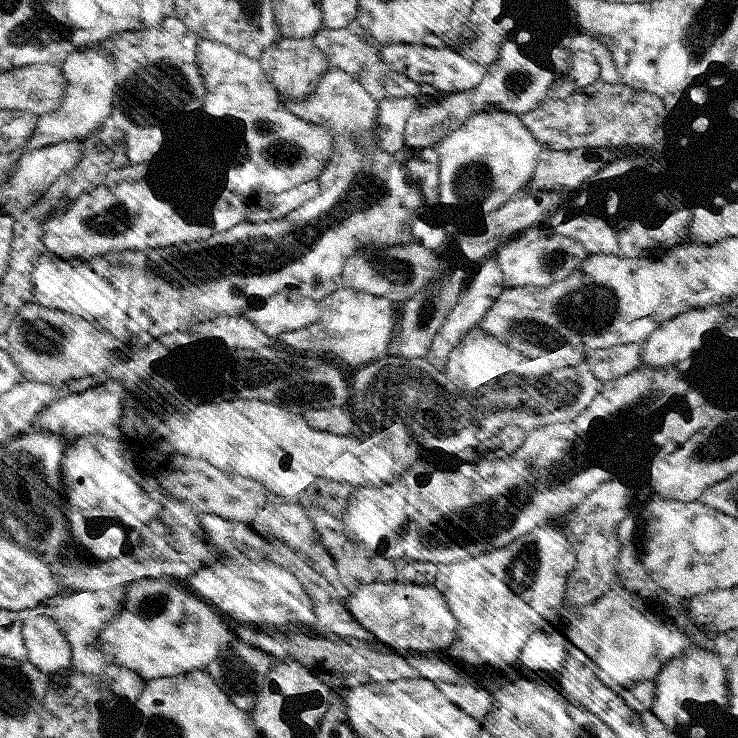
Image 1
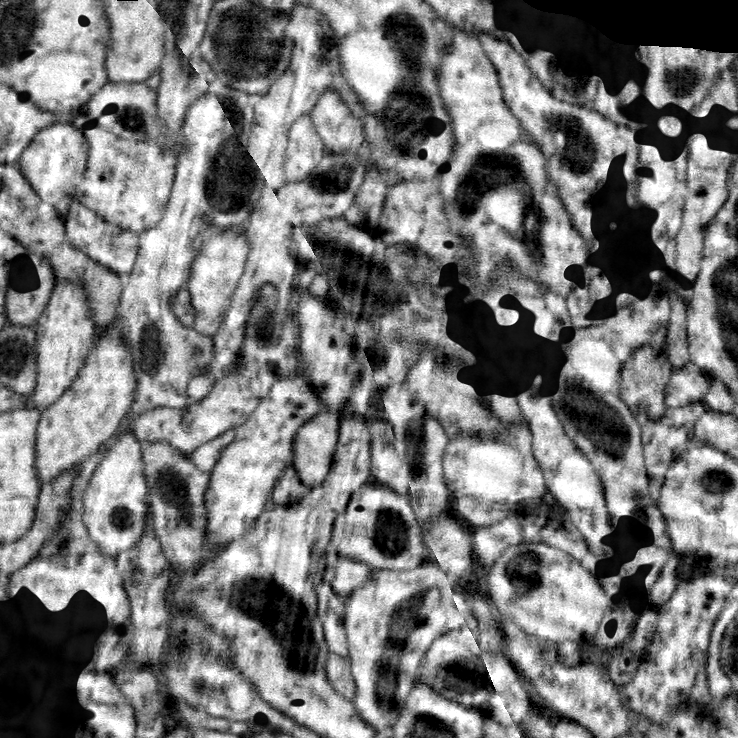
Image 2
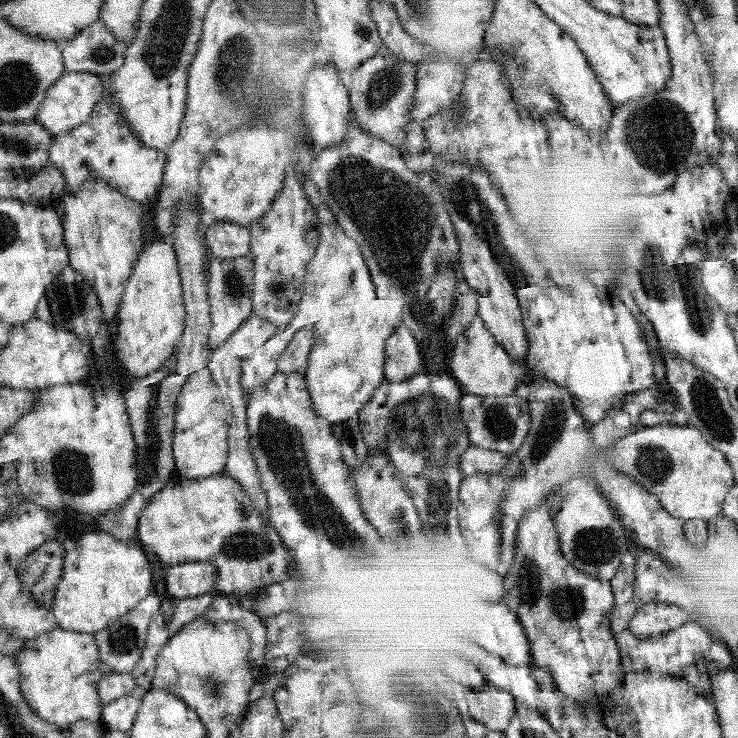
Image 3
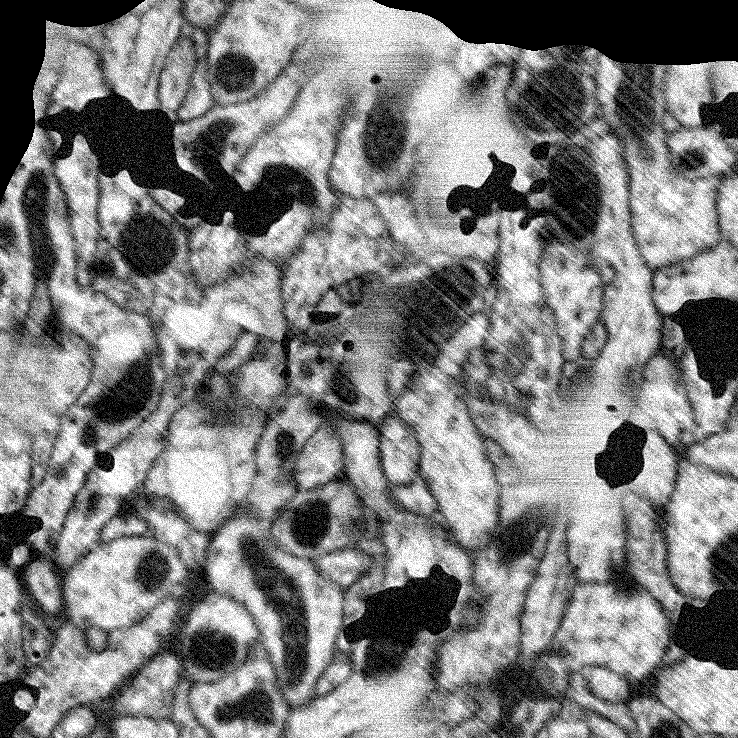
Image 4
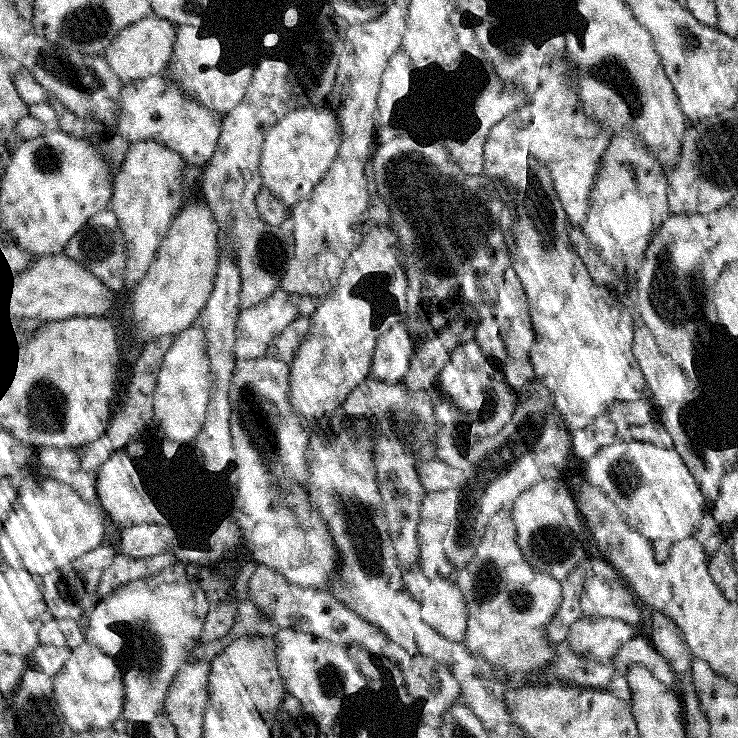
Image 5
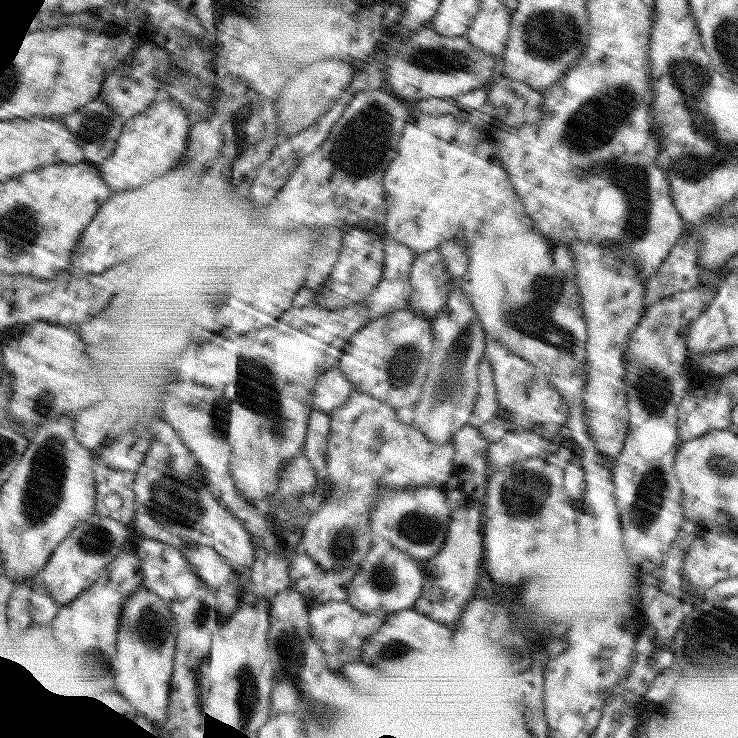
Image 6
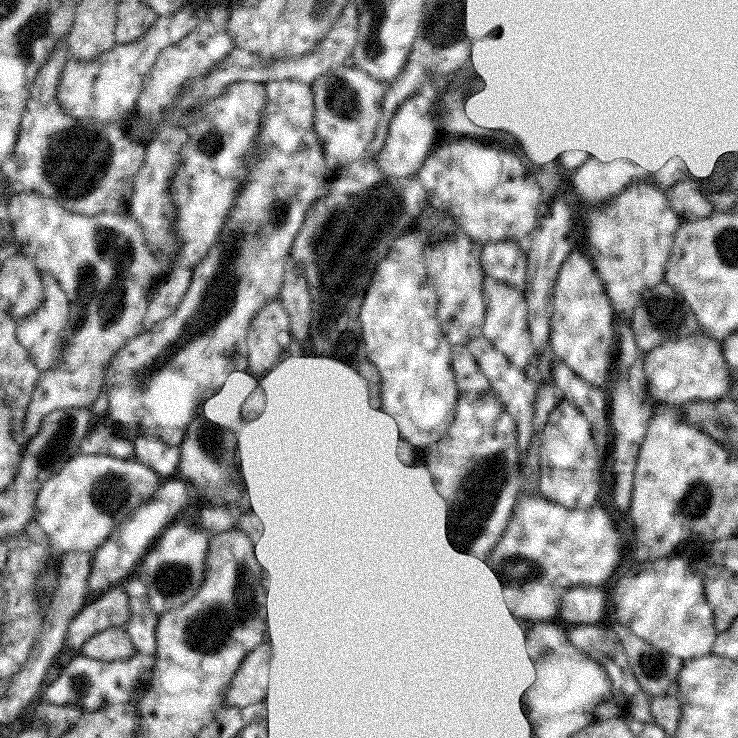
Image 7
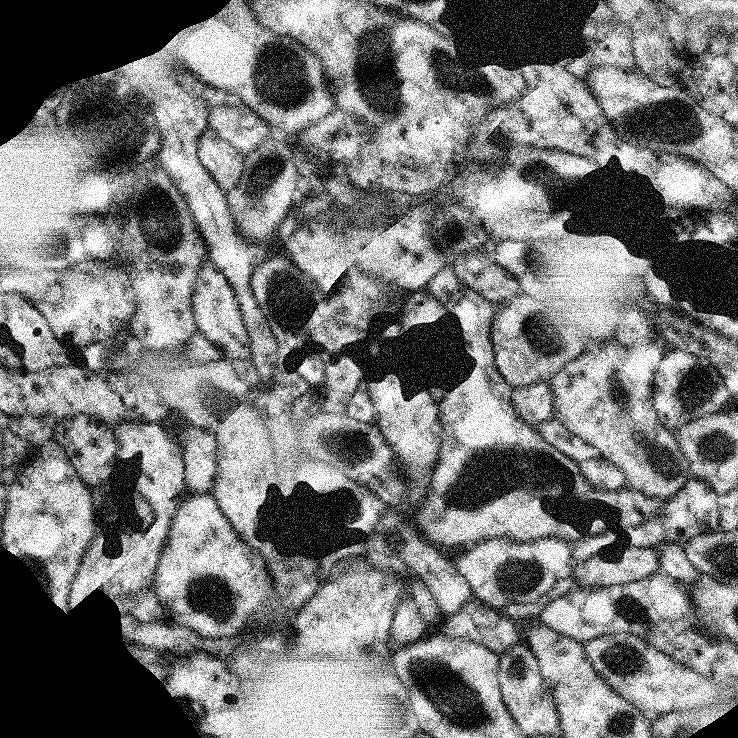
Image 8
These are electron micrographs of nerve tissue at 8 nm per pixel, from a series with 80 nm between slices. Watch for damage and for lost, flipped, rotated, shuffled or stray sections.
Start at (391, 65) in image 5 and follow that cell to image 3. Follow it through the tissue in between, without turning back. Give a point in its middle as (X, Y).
(327, 109)

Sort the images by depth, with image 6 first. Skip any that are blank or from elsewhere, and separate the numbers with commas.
6, 8, 2, 4, 5, 3, 7, 1

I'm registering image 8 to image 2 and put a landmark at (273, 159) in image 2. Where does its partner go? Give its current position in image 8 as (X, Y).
(210, 188)

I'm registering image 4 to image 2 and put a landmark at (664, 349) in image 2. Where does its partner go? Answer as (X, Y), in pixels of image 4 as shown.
(52, 327)

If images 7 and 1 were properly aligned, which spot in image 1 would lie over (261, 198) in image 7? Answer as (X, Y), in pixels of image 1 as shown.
(160, 283)

